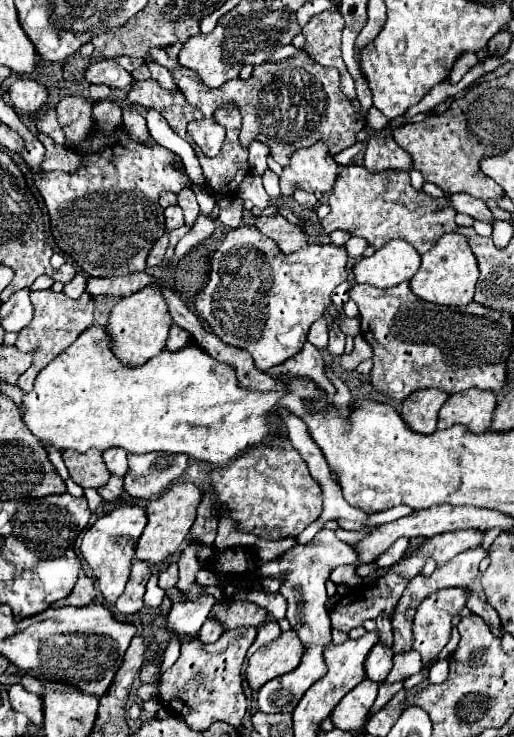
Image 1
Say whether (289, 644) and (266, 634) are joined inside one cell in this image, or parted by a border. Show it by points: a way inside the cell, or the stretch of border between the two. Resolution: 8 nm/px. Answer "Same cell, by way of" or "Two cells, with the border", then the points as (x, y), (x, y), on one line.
Two cells, with the border (245, 670), (247, 669), (249, 657), (257, 649), (261, 649), (261, 647), (277, 639), (282, 632)

